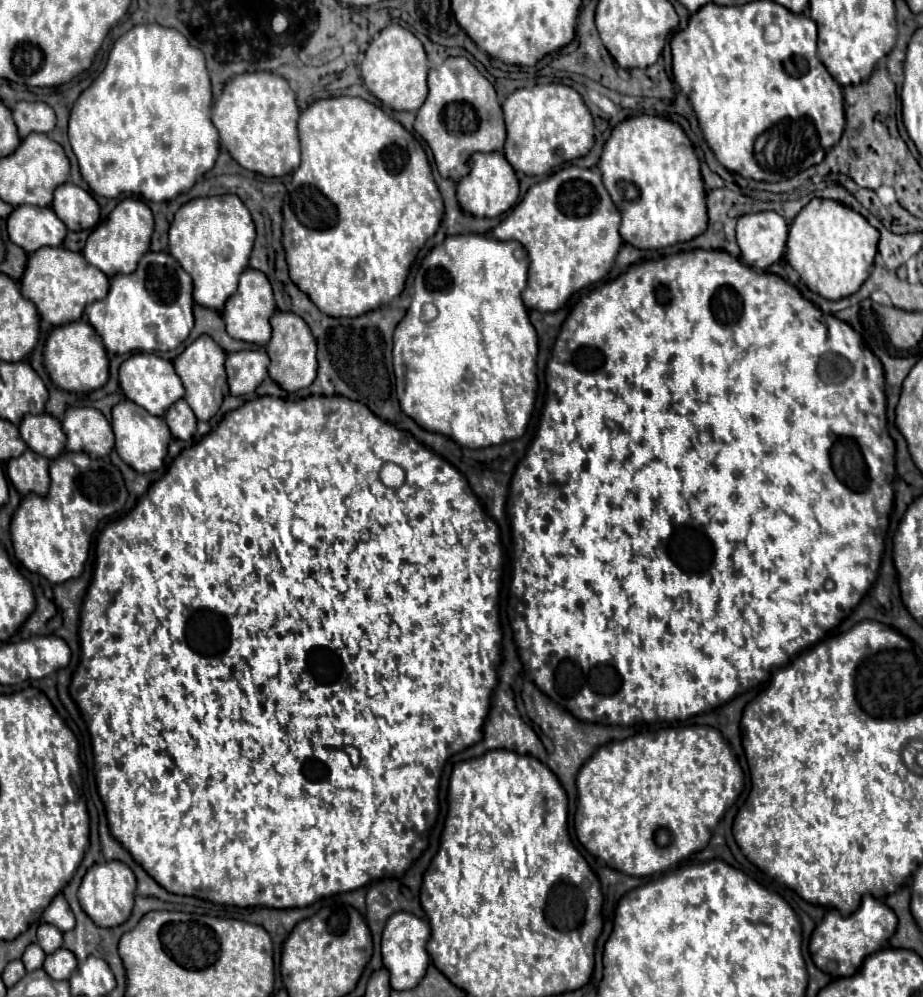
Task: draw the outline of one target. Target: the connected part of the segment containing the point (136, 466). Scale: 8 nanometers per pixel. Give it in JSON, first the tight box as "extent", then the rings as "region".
{"extent":[111,400,171,474],"region":[[[123,400],[113,408],[111,428],[115,432],[115,450],[125,464],[129,464],[135,472],[147,474],[163,466],[167,456],[167,446],[171,442],[171,432],[163,418],[149,414],[141,406],[135,406],[131,400]]]}

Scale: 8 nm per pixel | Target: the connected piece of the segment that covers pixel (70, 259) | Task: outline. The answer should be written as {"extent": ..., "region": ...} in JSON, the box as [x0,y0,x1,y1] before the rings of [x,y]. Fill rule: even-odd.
{"extent":[21,246,109,326],"region":[[[63,246],[59,248],[41,248],[29,256],[25,274],[21,278],[21,294],[31,300],[39,316],[53,324],[63,326],[67,322],[75,322],[83,316],[83,308],[91,302],[99,302],[109,292],[109,278],[99,270],[93,268],[83,254],[69,252]]]}

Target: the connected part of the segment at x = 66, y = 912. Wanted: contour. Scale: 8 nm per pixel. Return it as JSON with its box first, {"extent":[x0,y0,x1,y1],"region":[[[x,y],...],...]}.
{"extent":[43,894,75,932],"region":[[[57,894],[55,902],[47,906],[47,910],[43,912],[43,920],[61,932],[69,932],[75,926],[75,916],[67,906],[67,900],[63,898],[63,894]]]}

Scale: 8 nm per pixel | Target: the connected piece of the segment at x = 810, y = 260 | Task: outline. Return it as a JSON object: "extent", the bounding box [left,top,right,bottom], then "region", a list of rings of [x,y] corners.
{"extent":[785,198,879,300],"region":[[[813,198],[789,226],[785,258],[811,292],[827,300],[841,300],[855,294],[867,280],[877,254],[877,242],[879,232],[859,212],[839,202]]]}

